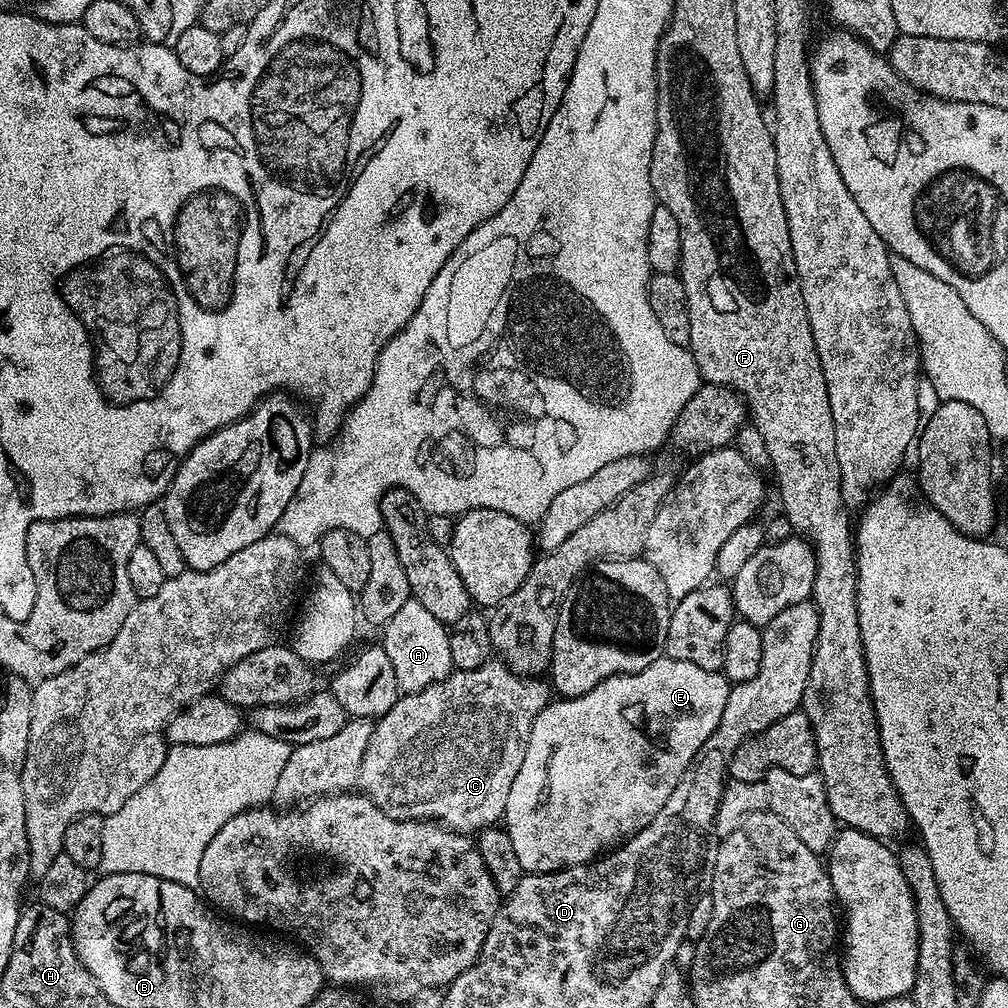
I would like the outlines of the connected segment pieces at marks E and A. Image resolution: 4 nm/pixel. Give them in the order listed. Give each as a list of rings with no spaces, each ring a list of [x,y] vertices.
[[[661,658],[650,666],[646,666],[646,670],[641,672],[606,678],[603,684],[594,686],[594,690],[581,696],[560,698],[557,699],[557,704],[556,701],[549,702],[534,718],[534,726],[530,730],[530,744],[526,746],[526,758],[522,758],[524,768],[518,770],[516,784],[510,786],[502,821],[503,827],[508,830],[510,840],[514,844],[514,851],[518,854],[525,873],[558,872],[562,868],[587,864],[588,861],[597,859],[601,854],[623,844],[629,836],[635,836],[637,832],[641,832],[656,817],[658,810],[662,810],[662,806],[666,806],[666,798],[670,798],[670,794],[674,790],[674,786],[678,786],[682,774],[686,774],[694,754],[698,754],[698,750],[702,750],[702,742],[706,742],[706,738],[710,738],[710,734],[714,734],[714,726],[718,726],[718,722],[722,722],[724,697],[729,684],[723,671],[711,672],[702,670],[702,666],[694,666],[694,662],[678,662]]]
[[[409,599],[388,624],[383,625],[384,640],[382,646],[394,666],[394,678],[398,678],[401,693],[421,692],[434,682],[442,682],[453,672],[450,658],[449,629],[422,602]]]

